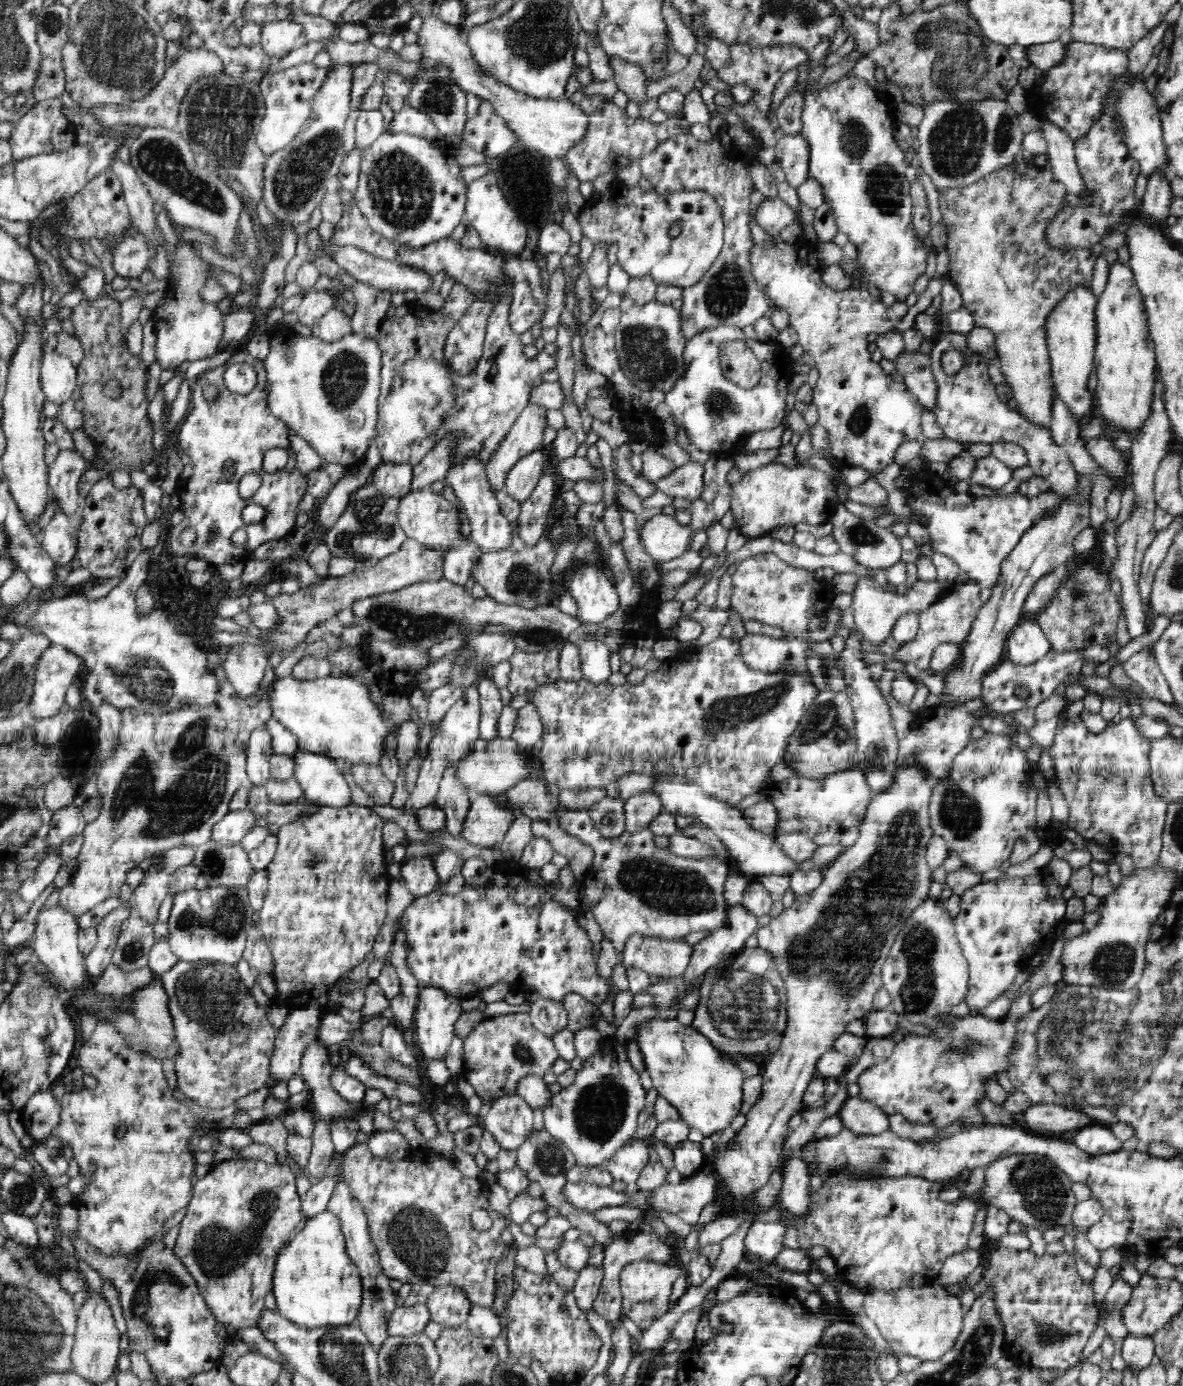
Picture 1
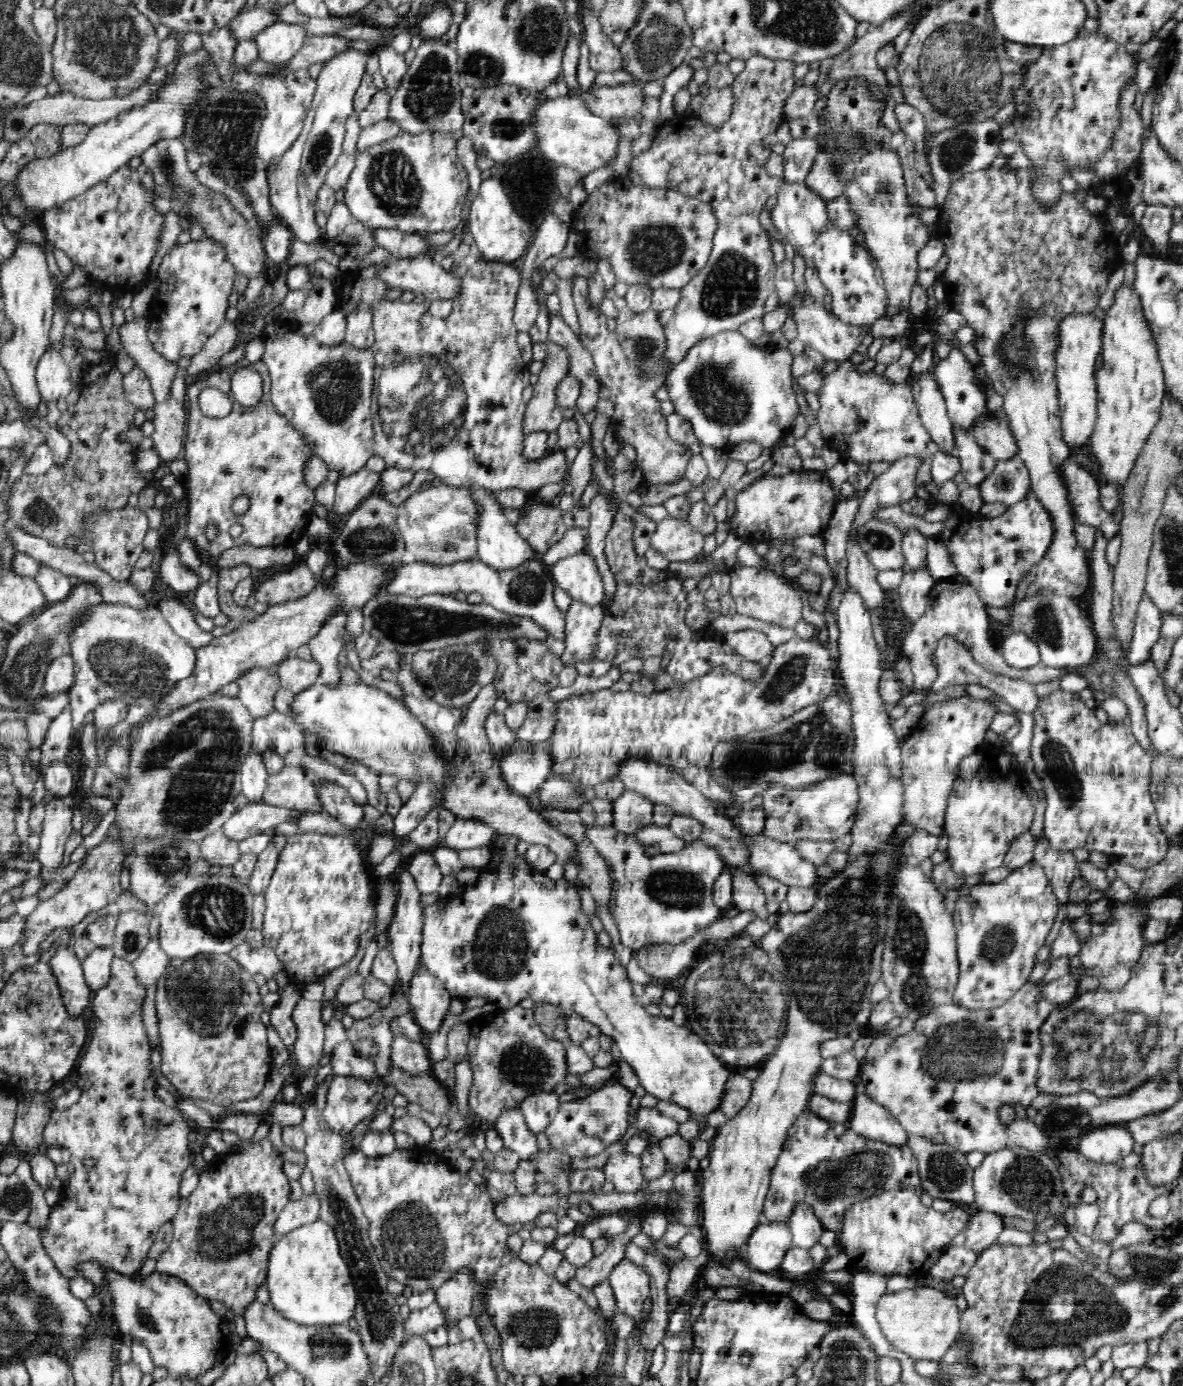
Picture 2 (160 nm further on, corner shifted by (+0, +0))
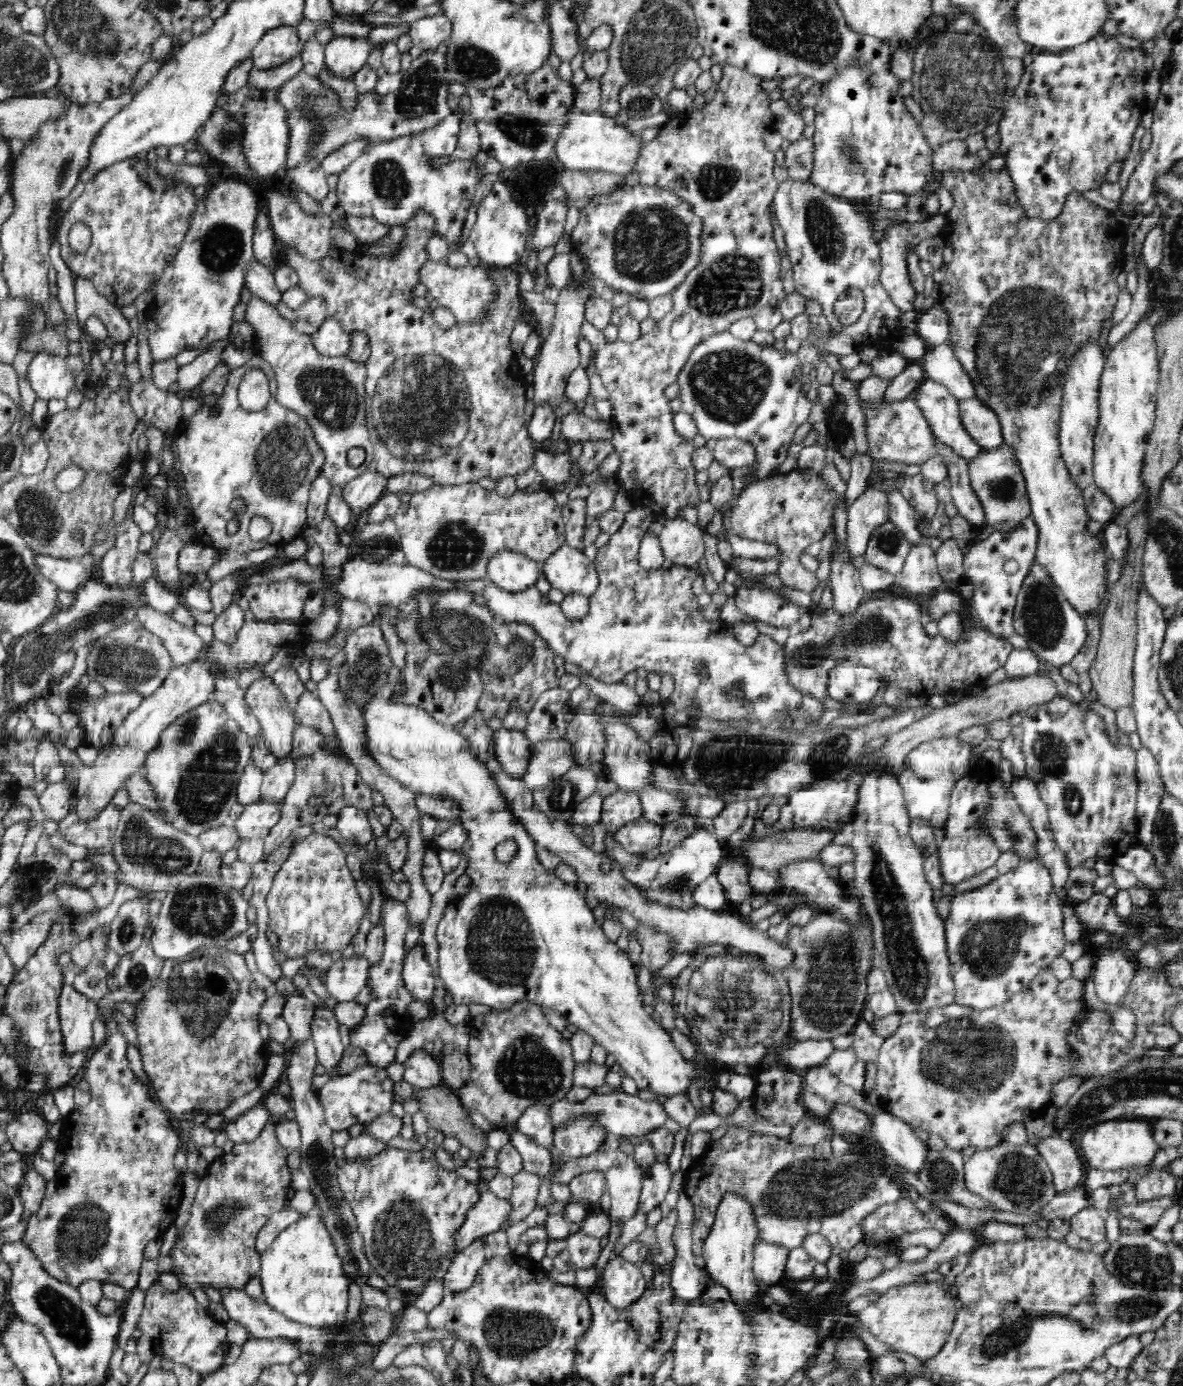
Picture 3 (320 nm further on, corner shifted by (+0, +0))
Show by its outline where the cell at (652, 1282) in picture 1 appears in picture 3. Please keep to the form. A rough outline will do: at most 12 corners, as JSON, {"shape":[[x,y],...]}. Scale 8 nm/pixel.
{"shape":[[617,1256],[596,1289],[624,1311],[641,1298],[646,1278],[639,1264]]}

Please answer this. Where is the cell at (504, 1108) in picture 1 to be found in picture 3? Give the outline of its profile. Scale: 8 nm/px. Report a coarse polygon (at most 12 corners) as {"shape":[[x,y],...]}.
{"shape":[[516,1130],[510,1143],[524,1170],[540,1178],[552,1168],[550,1151]]}

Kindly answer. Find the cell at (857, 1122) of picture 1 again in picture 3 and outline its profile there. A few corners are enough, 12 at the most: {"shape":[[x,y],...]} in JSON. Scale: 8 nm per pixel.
{"shape":[[892,1114],[872,1116],[872,1138],[894,1163],[918,1174],[928,1145]]}

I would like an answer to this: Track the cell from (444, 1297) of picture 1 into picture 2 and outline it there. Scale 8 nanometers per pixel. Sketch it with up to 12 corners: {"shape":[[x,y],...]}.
{"shape":[[462,1268],[435,1291],[448,1343],[464,1340],[455,1320],[471,1314],[478,1285]]}

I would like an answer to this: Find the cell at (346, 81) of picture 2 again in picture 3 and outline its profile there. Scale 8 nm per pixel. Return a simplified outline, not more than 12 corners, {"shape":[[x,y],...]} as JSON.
{"shape":[[337,36],[325,46],[325,65],[354,78],[374,45],[368,38]]}

